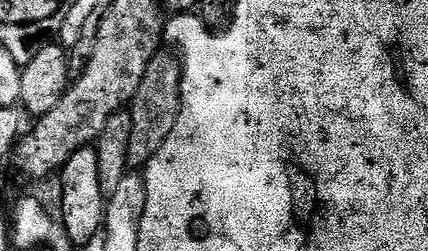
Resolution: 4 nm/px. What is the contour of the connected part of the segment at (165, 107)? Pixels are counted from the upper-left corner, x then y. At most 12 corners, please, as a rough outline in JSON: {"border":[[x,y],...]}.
{"border":[[175,52],[150,59],[130,102],[129,166],[147,166],[180,118]]}

